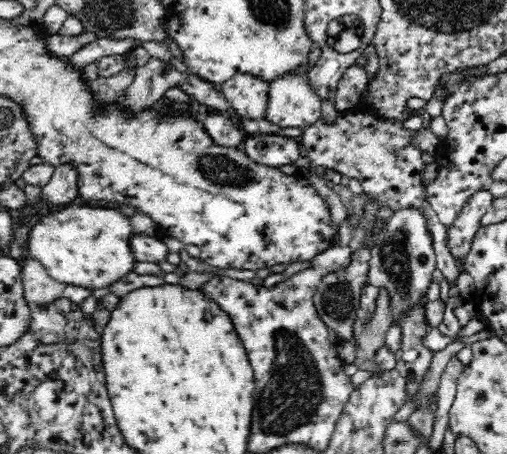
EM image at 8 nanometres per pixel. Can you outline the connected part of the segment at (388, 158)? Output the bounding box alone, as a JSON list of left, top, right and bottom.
[302,103,461,282]

